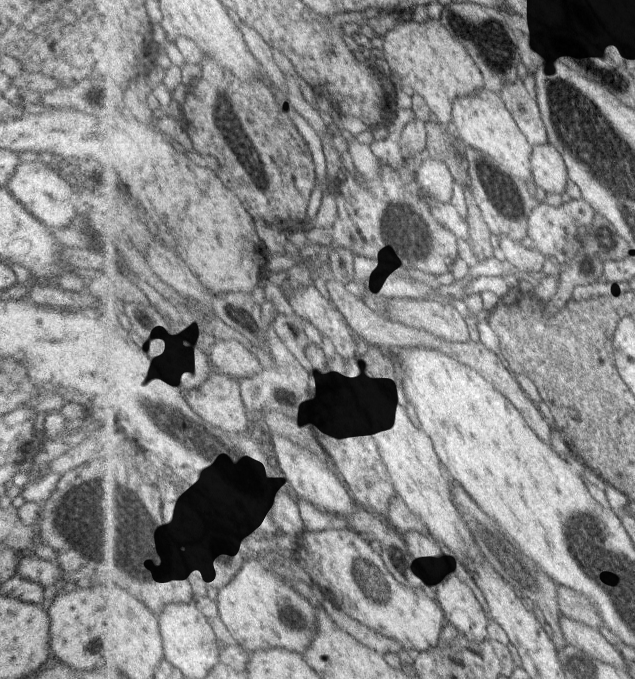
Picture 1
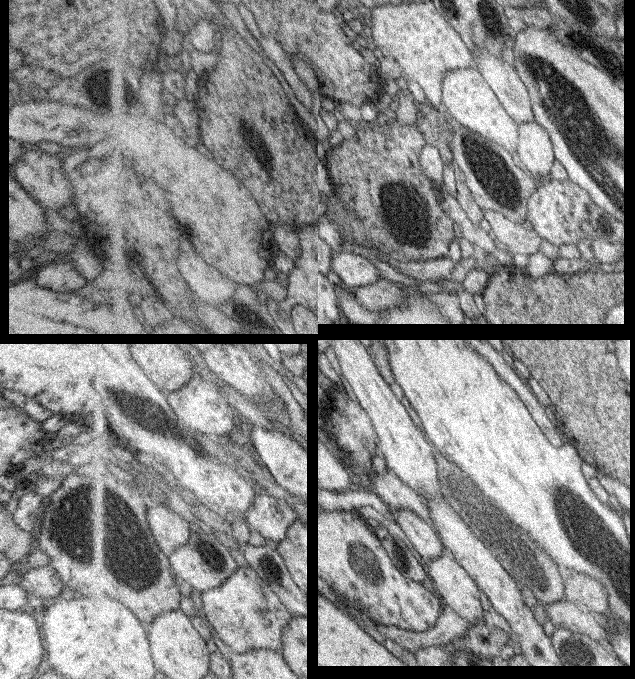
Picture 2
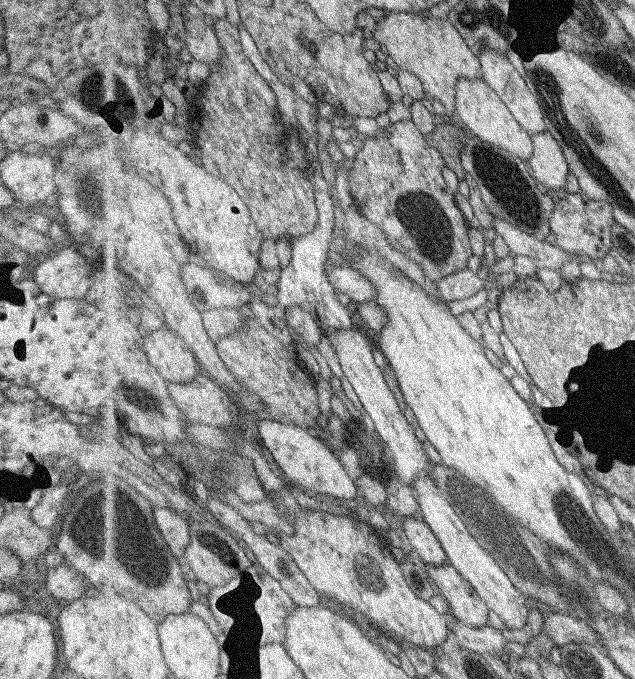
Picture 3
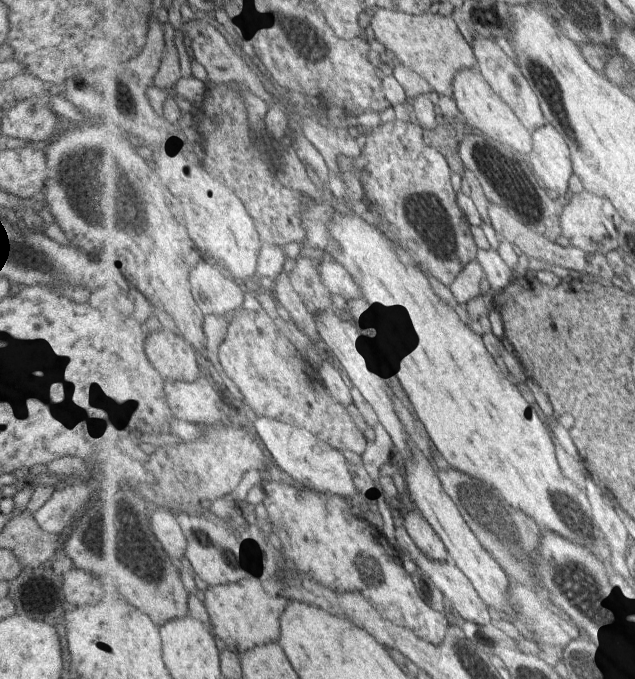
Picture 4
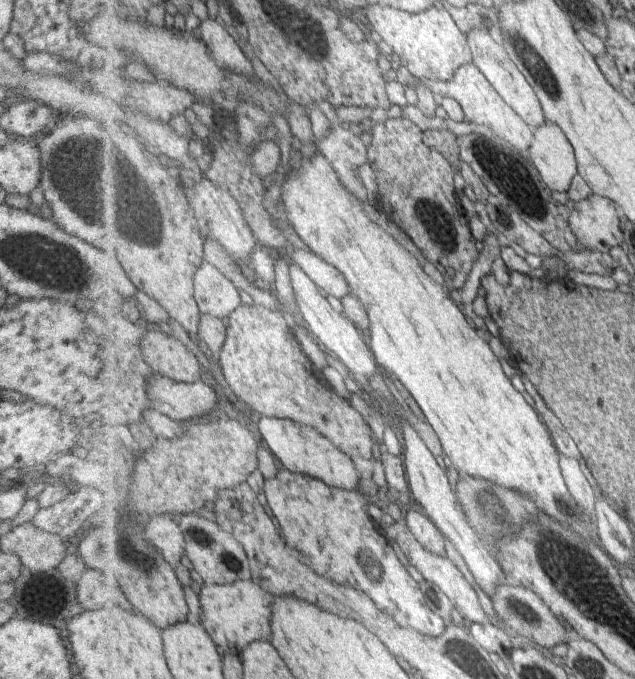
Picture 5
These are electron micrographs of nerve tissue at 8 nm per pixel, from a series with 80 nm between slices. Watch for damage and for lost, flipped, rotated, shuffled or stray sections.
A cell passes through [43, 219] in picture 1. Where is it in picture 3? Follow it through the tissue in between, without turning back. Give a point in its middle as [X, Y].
[30, 176]

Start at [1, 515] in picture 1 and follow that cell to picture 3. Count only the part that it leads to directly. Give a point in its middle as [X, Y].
[15, 530]

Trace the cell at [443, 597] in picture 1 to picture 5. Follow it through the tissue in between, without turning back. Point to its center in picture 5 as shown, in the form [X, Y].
[437, 569]

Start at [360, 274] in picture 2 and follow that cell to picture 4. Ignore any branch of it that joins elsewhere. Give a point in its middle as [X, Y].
[339, 281]

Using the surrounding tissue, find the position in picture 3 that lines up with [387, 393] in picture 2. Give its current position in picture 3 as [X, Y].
[392, 407]

